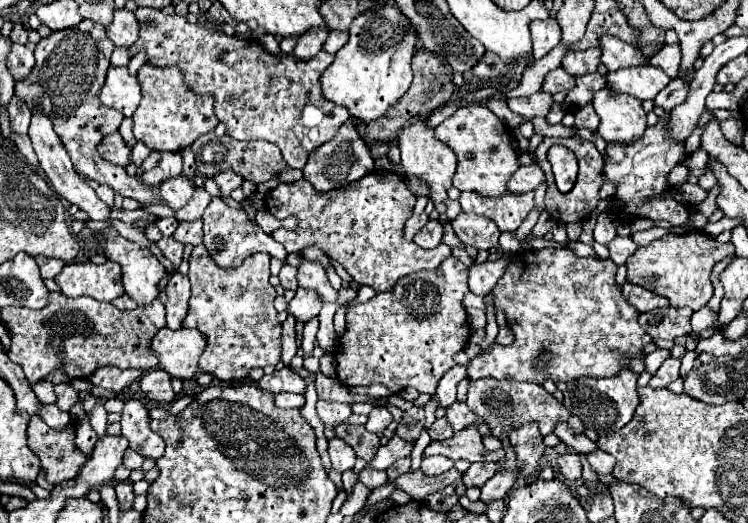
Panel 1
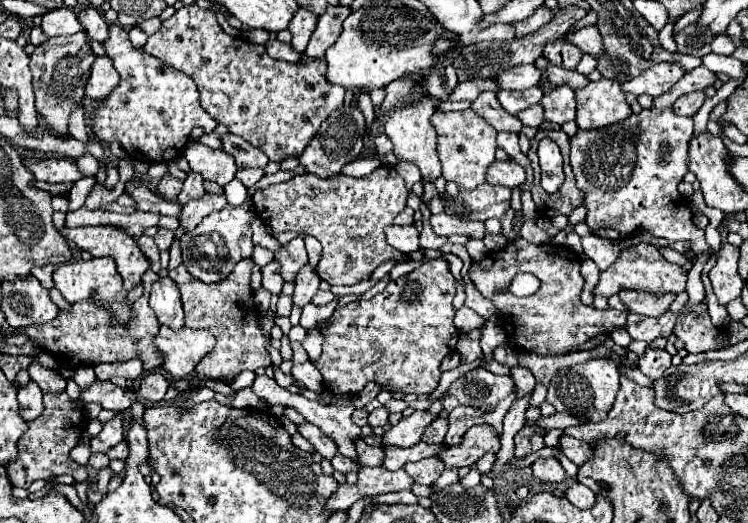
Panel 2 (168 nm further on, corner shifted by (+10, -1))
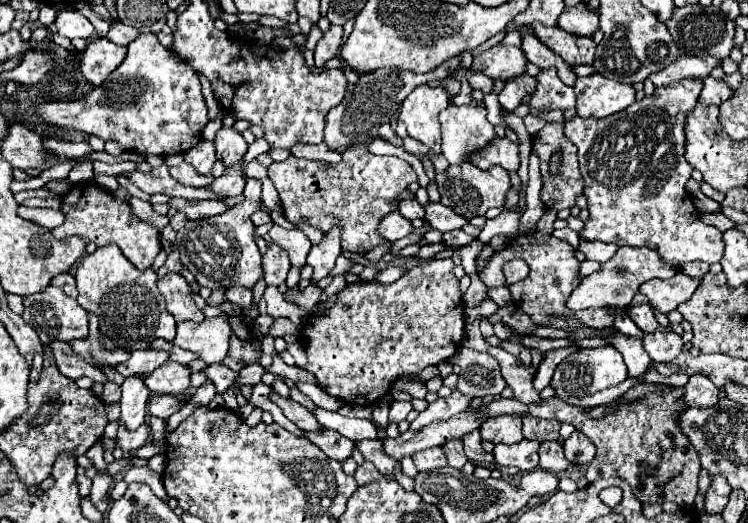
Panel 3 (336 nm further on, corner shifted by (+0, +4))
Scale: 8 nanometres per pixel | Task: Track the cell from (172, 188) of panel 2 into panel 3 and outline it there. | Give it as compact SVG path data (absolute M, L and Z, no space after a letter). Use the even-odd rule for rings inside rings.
M182 163L180 167L172 167L170 173L176 181L180 181L182 185L190 185L190 187L206 187L214 179L214 177L200 177L196 171L190 169L188 163Z

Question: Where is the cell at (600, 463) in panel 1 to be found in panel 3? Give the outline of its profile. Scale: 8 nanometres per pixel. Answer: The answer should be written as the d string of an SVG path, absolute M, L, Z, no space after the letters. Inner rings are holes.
M574 431L566 441L564 441L564 455L570 463L590 463L594 459L594 443L580 431Z

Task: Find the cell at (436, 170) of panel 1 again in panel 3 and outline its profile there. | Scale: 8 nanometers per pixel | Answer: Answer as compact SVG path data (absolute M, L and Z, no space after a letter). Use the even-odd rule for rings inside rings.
M418 85L402 103L400 121L408 127L408 135L424 143L434 155L440 155L440 121L438 115L450 105L444 87Z

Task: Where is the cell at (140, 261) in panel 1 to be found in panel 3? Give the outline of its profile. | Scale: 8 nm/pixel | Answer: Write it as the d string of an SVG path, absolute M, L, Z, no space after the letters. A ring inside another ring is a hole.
M90 181L84 183L76 183L72 185L72 189L62 197L62 213L66 215L66 221L52 229L52 233L60 239L64 237L70 237L70 235L78 235L82 239L88 239L88 241L94 241L98 247L104 247L104 245L118 245L124 253L124 257L136 267L136 269L150 269L156 255L160 253L160 239L158 239L158 229L148 225L148 223L142 223L138 217L132 215L130 211L130 205L122 203L122 201L116 201L112 199L102 187L96 187L96 185L90 185Z

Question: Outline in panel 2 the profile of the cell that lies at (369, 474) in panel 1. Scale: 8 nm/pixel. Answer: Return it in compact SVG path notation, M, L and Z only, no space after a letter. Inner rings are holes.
M338 452L334 454L334 458L332 458L330 462L332 462L332 468L338 470L338 472L342 472L342 474L346 474L346 472L350 472L350 470L354 470L354 472L358 470L358 466L356 466L350 458L344 458L344 456L338 454Z

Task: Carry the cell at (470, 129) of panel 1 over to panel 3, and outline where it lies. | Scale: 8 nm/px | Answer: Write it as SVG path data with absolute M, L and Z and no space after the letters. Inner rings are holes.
M448 105L440 113L442 155L450 165L470 161L472 153L486 149L494 139L494 125L486 119L484 105Z

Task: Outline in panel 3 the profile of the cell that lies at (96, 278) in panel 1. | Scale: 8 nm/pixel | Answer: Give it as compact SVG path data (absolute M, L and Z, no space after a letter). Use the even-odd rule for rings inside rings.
M116 245L98 247L92 255L86 255L80 261L74 277L78 287L78 303L100 317L100 331L112 337L112 341L116 341L120 347L136 351L146 349L148 341L154 341L158 337L168 341L174 339L176 321L164 309L164 297L156 287L156 273L152 269L134 269L134 265L122 255Z

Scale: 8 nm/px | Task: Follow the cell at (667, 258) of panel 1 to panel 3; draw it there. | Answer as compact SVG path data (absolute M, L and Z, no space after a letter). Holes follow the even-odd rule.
M620 247L616 251L616 255L602 263L602 267L584 277L584 281L572 291L572 295L568 297L568 307L570 309L588 309L588 307L628 307L628 303L632 301L632 297L638 293L638 287L648 281L648 279L668 279L674 277L678 273L678 267L668 265L654 249L648 247Z

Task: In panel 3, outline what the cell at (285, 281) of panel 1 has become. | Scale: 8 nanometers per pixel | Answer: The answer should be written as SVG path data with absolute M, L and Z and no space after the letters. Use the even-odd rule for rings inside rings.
M270 245L266 255L262 257L262 269L264 269L264 279L268 285L274 285L274 287L282 285L290 271L288 253L284 253L284 249L280 249L278 245Z

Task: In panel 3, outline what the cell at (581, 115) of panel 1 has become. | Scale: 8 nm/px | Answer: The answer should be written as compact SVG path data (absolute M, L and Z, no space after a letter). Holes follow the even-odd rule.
M554 67L542 69L536 81L538 81L538 87L530 99L530 107L538 109L538 111L550 111L550 109L566 111L566 109L576 107L574 89L560 81Z

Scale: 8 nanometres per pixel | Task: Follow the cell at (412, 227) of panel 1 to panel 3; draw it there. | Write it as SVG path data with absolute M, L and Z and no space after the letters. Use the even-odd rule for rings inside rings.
M404 199L400 201L400 213L406 219L424 219L424 207L416 199Z

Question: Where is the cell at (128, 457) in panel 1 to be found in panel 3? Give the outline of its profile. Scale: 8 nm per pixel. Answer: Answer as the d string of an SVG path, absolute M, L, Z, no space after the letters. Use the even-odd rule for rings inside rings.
M146 423L140 425L140 429L136 429L136 431L128 431L128 429L124 429L120 425L118 437L116 437L116 445L120 445L122 451L132 453L132 451L140 449L142 445L146 445L148 439L150 439L150 427Z

